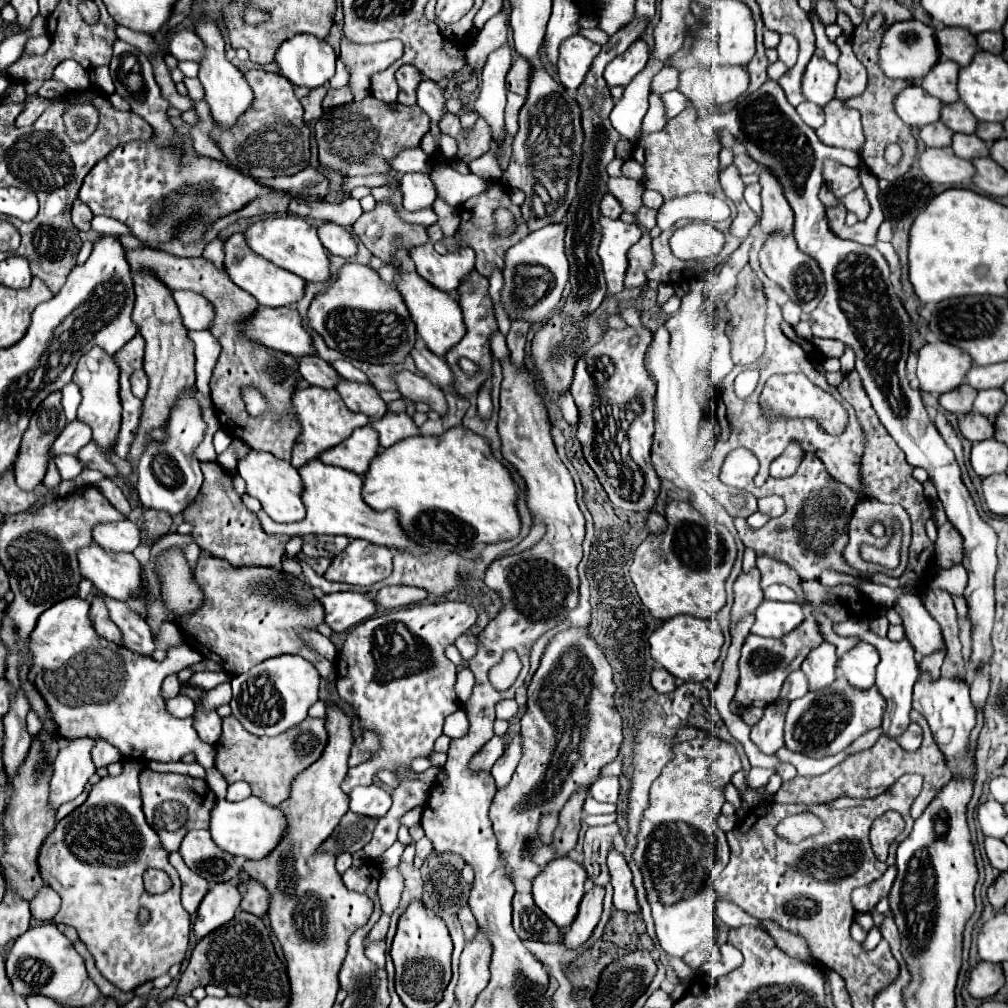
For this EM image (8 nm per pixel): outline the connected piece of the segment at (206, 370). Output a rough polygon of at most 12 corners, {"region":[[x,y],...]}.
{"region":[[209,330],[189,332],[195,346],[197,390],[209,378],[221,346]]}

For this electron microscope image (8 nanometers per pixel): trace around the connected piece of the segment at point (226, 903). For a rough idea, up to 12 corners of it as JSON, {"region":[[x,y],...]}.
{"region":[[217,882],[199,904],[193,932],[203,938],[235,916],[241,892]]}

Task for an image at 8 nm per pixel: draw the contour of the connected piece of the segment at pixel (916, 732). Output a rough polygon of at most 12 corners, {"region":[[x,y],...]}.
{"region":[[911,722],[897,738],[903,750],[915,752],[921,746],[921,726]]}

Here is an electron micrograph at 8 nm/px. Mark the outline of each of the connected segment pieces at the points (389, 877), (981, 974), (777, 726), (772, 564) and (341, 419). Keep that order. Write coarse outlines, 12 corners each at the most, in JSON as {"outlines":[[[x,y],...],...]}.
{"outlines":[[[385,870],[379,880],[383,914],[393,914],[401,900],[403,876]],[[979,962],[967,980],[973,998],[989,998],[1003,986],[999,964]],[[777,702],[751,728],[753,744],[765,754],[785,746]],[[757,556],[761,586],[775,582],[787,584],[797,592],[803,606],[801,580],[793,568],[767,556]],[[333,388],[295,390],[301,424],[291,464],[299,468],[343,442],[369,418]]]}

